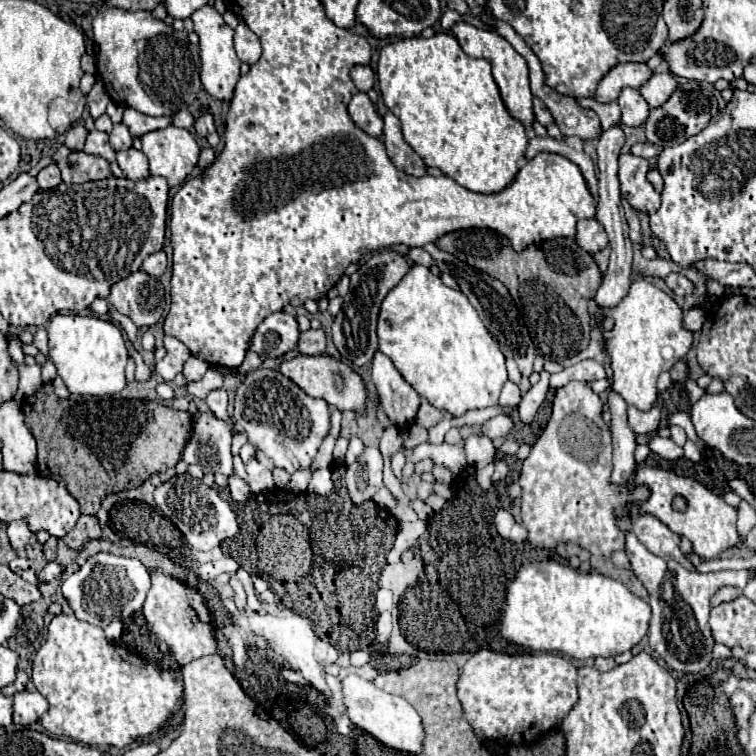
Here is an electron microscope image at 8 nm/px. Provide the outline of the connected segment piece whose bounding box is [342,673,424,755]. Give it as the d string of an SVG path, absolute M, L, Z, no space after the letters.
M350 673L350 675L346 675L346 679L342 679L342 701L346 705L346 715L350 717L350 721L356 727L360 727L362 731L370 733L380 743L384 743L386 747L396 749L396 751L414 753L414 755L418 755L422 751L424 731L422 731L420 715L402 697L390 695L390 693L378 689L372 681L366 681L366 679Z

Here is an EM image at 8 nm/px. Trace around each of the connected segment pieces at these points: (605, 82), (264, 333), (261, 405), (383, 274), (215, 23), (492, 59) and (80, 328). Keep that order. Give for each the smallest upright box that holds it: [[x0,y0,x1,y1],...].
[[594,63,652,103],[250,311,298,357],[234,369,330,473],[332,251,410,367],[192,5,240,99],[452,21,534,125],[48,313,128,395]]

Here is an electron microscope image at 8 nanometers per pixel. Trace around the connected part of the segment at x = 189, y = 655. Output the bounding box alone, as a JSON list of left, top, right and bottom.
[142,573,216,667]

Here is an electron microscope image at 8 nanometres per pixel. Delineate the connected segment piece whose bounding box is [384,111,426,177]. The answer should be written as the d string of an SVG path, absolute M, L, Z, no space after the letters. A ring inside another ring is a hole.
M390 111L384 115L384 145L388 151L388 157L392 159L392 163L414 177L422 177L426 175L426 165L424 161L416 155L416 151L404 141L402 137L402 129L400 129L400 121L396 115L392 115Z

